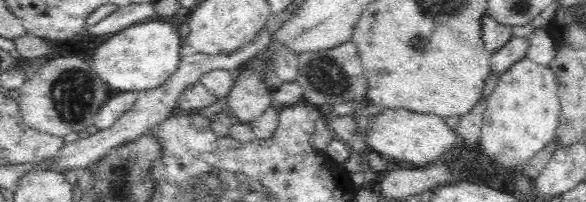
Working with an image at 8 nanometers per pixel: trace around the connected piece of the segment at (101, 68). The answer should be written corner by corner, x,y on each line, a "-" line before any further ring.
159,19
134,24
110,35
94,51
91,64
109,88
116,88
121,92
154,90
178,70
183,52
178,31

